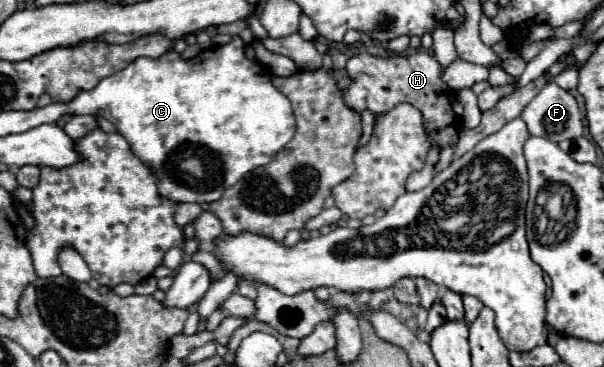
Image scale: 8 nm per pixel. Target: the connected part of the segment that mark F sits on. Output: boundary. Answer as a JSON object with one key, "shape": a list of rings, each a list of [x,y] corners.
{"shape":[[[549,82],[521,114],[531,136],[563,142],[583,136],[583,118],[577,100],[555,82]]]}

